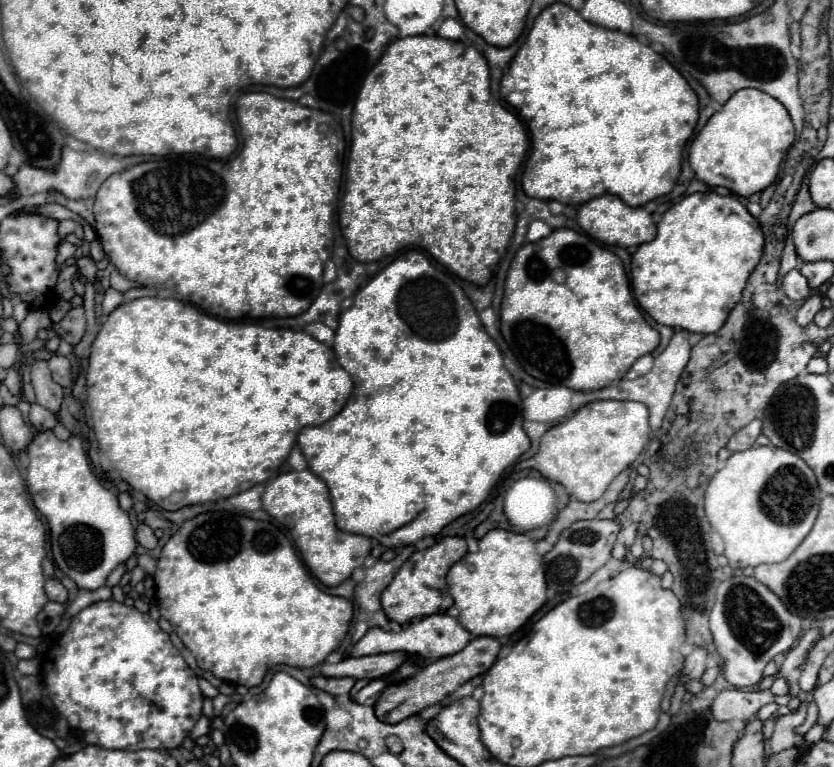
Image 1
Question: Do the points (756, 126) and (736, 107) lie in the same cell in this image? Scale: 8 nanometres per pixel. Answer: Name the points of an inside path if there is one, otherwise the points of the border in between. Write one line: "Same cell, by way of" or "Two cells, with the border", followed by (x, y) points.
Same cell, by way of (746, 117)

